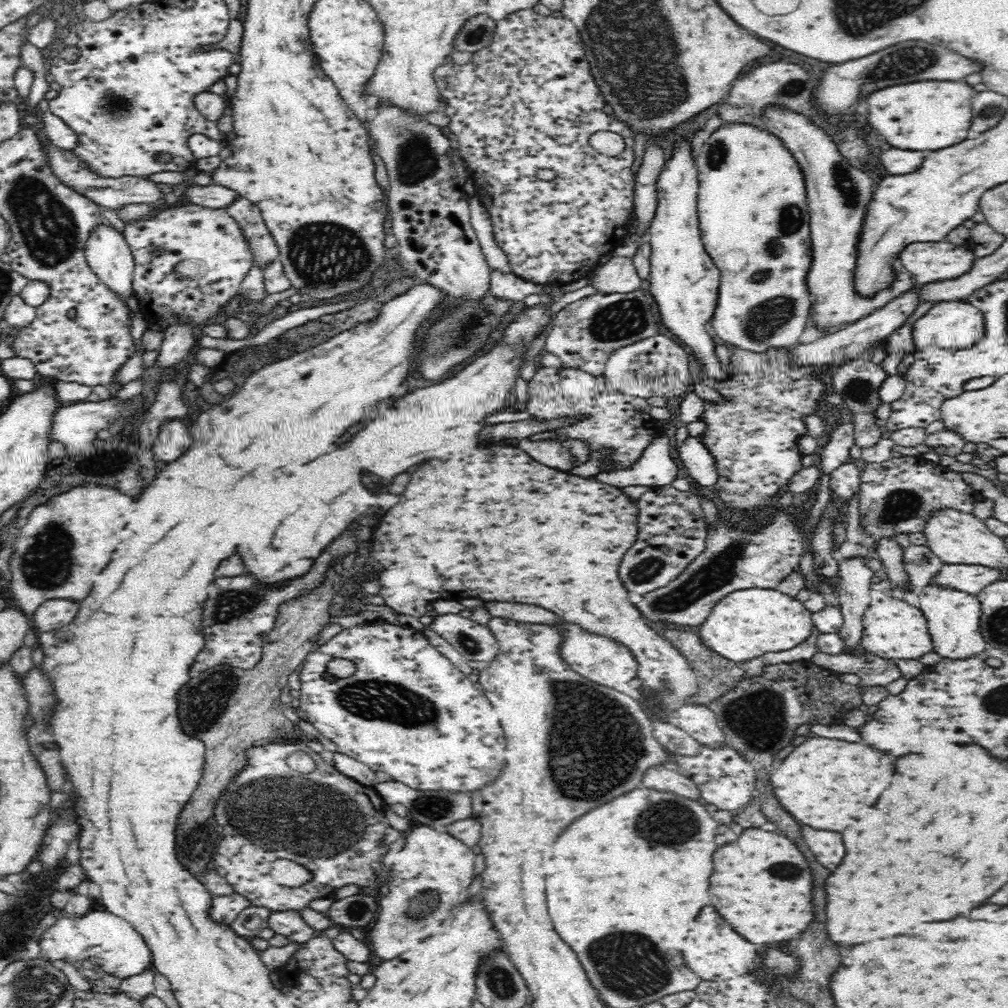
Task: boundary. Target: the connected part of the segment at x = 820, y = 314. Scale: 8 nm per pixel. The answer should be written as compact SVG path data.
M768 105L760 114L760 125L782 140L803 169L812 242L812 264L806 274L806 286L809 296L812 296L809 306L810 325L822 336L833 334L874 314L876 310L882 310L894 298L911 290L913 285L910 276L894 265L891 266L893 277L890 284L878 289L873 295L864 295L856 289L858 244L863 236L868 204L872 202L874 180L864 170L854 168L851 160L838 150L831 134L813 122L807 114L782 105Z

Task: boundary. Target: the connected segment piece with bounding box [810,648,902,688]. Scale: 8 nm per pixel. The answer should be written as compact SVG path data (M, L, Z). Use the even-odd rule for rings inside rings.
M860 648L856 650L845 650L844 652L836 654L818 651L814 656L811 656L810 660L820 668L839 673L840 675L857 674L860 677L859 688L876 685L886 686L890 682L894 682L894 680L902 677L900 667L896 665L893 659L887 659L874 653L861 650Z

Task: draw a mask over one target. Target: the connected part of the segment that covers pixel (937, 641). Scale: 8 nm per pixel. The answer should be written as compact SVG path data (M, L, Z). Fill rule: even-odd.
M936 584L925 586L918 591L918 595L918 609L927 620L934 652L942 658L961 659L984 652L988 648L980 630L980 619L983 618L982 604L976 595Z

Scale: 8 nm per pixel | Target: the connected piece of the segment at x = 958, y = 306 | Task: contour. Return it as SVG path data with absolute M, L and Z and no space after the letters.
M967 300L938 302L924 316L913 322L912 338L918 350L927 347L964 350L974 346L984 336L984 327L982 312Z

